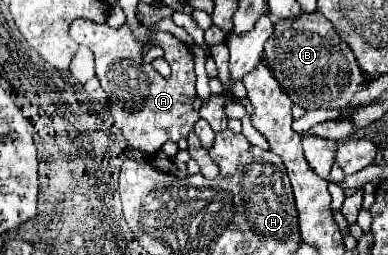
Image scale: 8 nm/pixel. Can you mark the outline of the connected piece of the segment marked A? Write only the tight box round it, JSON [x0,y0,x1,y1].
[70,19,200,153]

